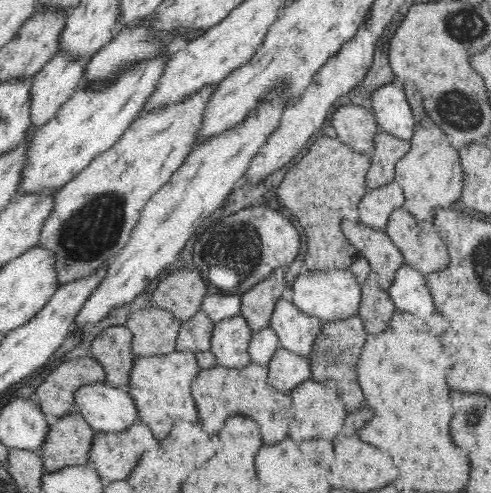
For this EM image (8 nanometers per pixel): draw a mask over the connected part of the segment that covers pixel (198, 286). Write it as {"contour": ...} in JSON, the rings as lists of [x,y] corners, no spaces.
{"contour":[[[180,270],[160,281],[152,296],[155,306],[169,310],[183,322],[201,310],[202,300],[207,293],[200,272]]]}

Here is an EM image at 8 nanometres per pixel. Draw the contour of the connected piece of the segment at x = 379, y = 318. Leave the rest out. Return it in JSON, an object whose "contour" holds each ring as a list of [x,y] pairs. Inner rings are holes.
{"contour":[[[371,271],[361,285],[357,315],[362,319],[367,334],[374,335],[386,330],[396,311],[396,305],[387,290],[378,284],[378,275]]]}

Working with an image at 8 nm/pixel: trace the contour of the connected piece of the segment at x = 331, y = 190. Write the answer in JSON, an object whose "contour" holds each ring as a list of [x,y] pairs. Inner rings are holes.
{"contour":[[[318,137],[309,146],[309,150],[302,159],[292,165],[292,168],[284,176],[278,198],[280,204],[286,206],[298,220],[298,224],[304,230],[306,240],[308,263],[306,268],[311,270],[348,270],[351,264],[359,256],[345,238],[340,222],[343,215],[338,214],[342,210],[342,200],[362,200],[368,188],[366,186],[366,174],[370,168],[371,157],[369,154],[358,152],[350,145],[344,144],[338,138]]]}

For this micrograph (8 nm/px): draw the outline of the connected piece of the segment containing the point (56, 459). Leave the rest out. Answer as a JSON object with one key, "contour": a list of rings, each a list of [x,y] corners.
{"contour":[[[75,410],[50,424],[39,450],[45,472],[58,471],[64,466],[90,465],[88,452],[96,433]]]}

